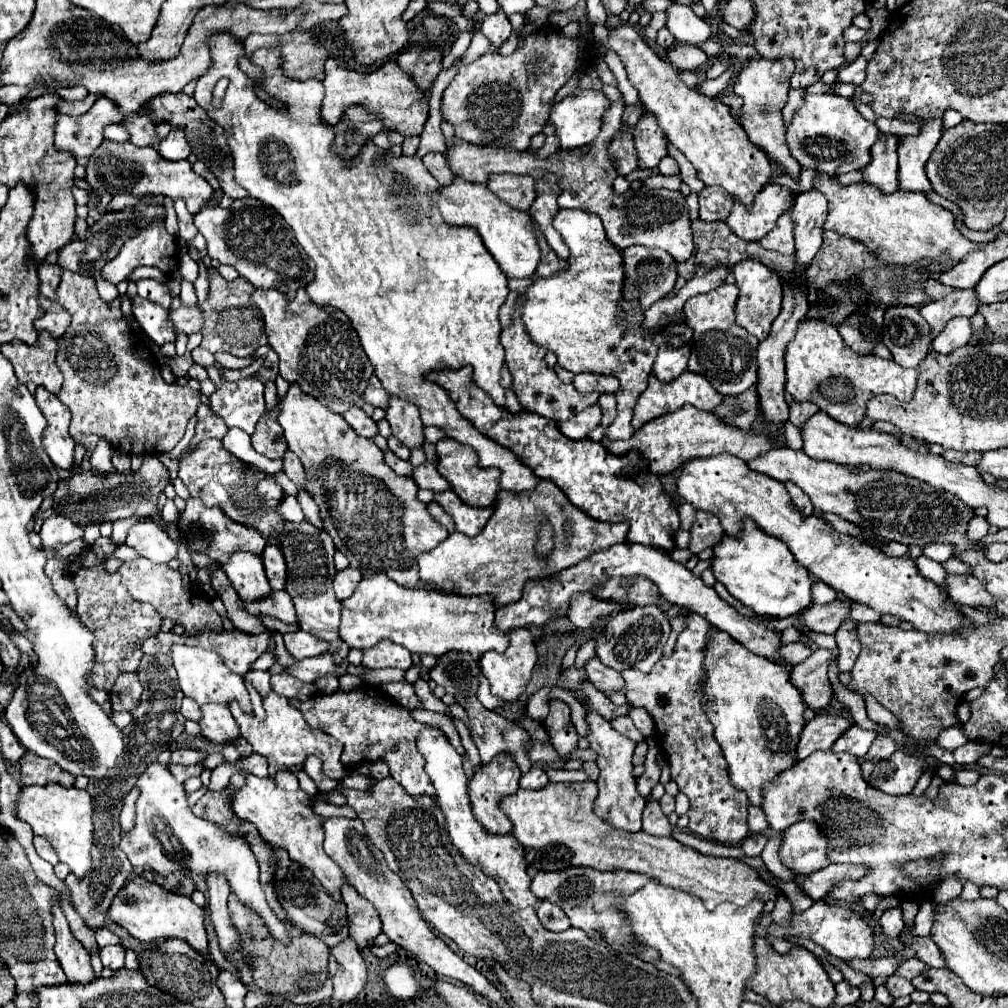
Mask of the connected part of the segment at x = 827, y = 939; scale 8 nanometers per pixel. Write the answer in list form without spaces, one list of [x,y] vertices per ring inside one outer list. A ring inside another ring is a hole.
[[[824,900],[814,902],[808,910],[800,912],[798,916],[794,916],[788,926],[772,924],[768,928],[768,934],[774,936],[774,938],[808,938],[814,944],[822,946],[830,956],[840,958],[844,962],[852,960],[852,958],[868,958],[870,952],[872,952],[872,946],[874,946],[872,926],[866,920],[862,920],[850,908],[832,906],[832,904],[824,902]]]

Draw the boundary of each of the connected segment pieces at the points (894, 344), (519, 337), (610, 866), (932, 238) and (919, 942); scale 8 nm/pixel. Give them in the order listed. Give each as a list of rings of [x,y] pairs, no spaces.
[[[892,306],[884,314],[884,338],[882,342],[892,352],[896,364],[904,368],[916,368],[930,350],[930,328],[914,306]]]
[[[518,304],[514,306],[514,310],[516,312],[514,312],[512,326],[502,332],[500,342],[502,342],[504,350],[506,350],[506,366],[508,366],[510,374],[512,374],[512,390],[516,392],[516,396],[518,396],[520,404],[524,406],[524,410],[540,414],[544,418],[552,418],[552,420],[566,420],[566,418],[574,416],[576,412],[580,412],[580,410],[596,404],[598,398],[600,398],[600,392],[582,394],[572,384],[564,384],[556,376],[556,372],[544,364],[546,350],[540,348],[540,346],[536,346],[530,340],[530,336],[526,334],[524,324],[522,324],[520,314],[518,314]]]
[[[596,782],[546,784],[540,790],[518,790],[500,800],[502,812],[512,822],[512,836],[530,854],[536,854],[536,870],[558,872],[568,866],[590,866],[598,870],[632,870],[660,880],[660,884],[684,888],[698,896],[708,910],[720,902],[746,906],[758,898],[762,902],[776,900],[776,890],[760,880],[754,868],[734,860],[700,854],[672,837],[658,837],[640,832],[624,832],[612,828],[606,820],[592,812],[596,798]]]
[[[818,174],[814,188],[828,198],[828,218],[824,230],[834,230],[852,240],[858,240],[866,246],[868,252],[878,250],[878,256],[888,264],[906,264],[916,268],[926,268],[934,274],[942,274],[950,266],[964,260],[974,248],[982,248],[976,242],[970,242],[954,228],[954,216],[938,204],[932,204],[920,192],[902,192],[882,194],[872,184],[850,184],[840,186],[832,176]]]
[[[916,938],[912,940],[912,946],[916,948],[916,958],[924,960],[932,968],[946,968],[946,962],[942,958],[940,948],[930,938]]]

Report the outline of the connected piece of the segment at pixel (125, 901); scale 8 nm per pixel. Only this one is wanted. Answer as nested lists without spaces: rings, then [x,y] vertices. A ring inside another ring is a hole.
[[[134,876],[124,888],[120,888],[116,898],[112,900],[108,916],[142,942],[154,942],[158,938],[180,938],[188,942],[204,958],[210,958],[206,910],[196,906],[188,896],[172,894],[160,888],[156,882],[148,882],[142,876]]]

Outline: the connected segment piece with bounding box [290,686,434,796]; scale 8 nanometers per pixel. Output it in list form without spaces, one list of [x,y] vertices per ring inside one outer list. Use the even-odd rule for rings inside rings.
[[[360,686],[350,694],[336,690],[334,694],[314,694],[306,702],[298,702],[298,700],[290,700],[290,702],[294,708],[298,708],[304,714],[304,720],[312,728],[322,730],[344,744],[342,764],[346,768],[356,768],[362,762],[386,760],[392,778],[408,794],[434,796],[434,786],[428,774],[424,772],[424,756],[420,756],[420,752],[416,750],[416,736],[424,728],[424,724],[414,722],[410,710],[402,708],[386,694],[378,692],[372,686]]]

